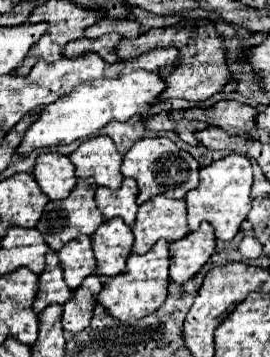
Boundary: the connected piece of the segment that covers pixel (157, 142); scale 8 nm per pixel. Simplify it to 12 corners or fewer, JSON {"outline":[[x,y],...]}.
{"outline":[[167,137],[137,141],[121,173],[155,195],[183,199],[199,163]]}

